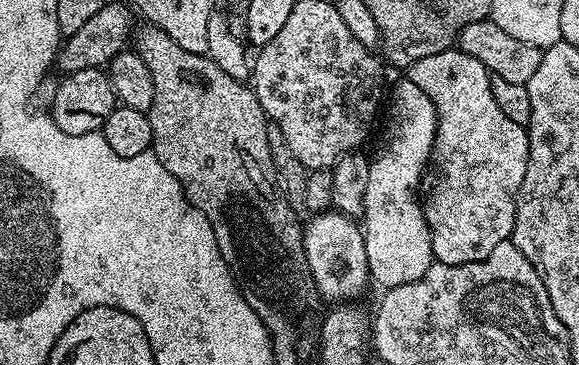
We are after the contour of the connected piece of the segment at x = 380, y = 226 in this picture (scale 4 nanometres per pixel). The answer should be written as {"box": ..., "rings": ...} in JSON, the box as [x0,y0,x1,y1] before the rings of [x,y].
{"box":[363,79,437,290],"rings":[[[401,79],[393,85],[393,98],[388,98],[389,122],[385,125],[385,138],[381,141],[381,150],[369,162],[367,171],[367,195],[363,195],[363,232],[365,234],[365,250],[367,251],[367,267],[369,276],[374,282],[381,284],[382,290],[403,287],[403,283],[415,283],[415,279],[423,279],[427,271],[435,263],[431,235],[425,222],[425,211],[419,200],[419,186],[427,172],[433,155],[433,140],[437,134],[437,112],[431,99],[421,88],[408,79]]]}

